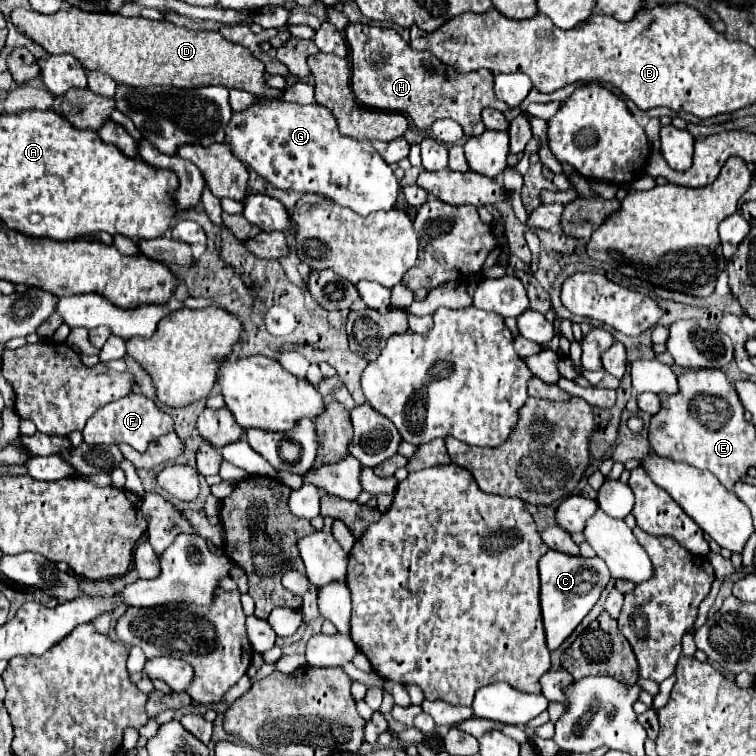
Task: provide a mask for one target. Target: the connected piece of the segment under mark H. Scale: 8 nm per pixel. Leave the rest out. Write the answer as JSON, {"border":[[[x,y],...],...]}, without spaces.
{"border":[[[349,22],[345,38],[351,52],[351,88],[357,102],[375,110],[403,112],[413,120],[417,130],[429,130],[435,120],[451,118],[461,124],[465,136],[479,136],[485,130],[481,120],[485,108],[499,112],[509,110],[507,104],[495,98],[491,72],[455,72],[455,68],[439,62],[431,52],[411,50],[393,28]]]}

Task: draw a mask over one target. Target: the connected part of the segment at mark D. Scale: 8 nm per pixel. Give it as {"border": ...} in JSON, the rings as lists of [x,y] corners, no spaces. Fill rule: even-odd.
{"border":[[[71,6],[55,14],[44,15],[33,10],[13,8],[11,24],[27,38],[39,44],[47,54],[71,54],[87,72],[101,70],[127,86],[225,86],[247,90],[255,96],[276,98],[281,91],[265,86],[265,66],[241,44],[227,42],[219,32],[187,30],[171,22],[147,18],[125,18],[121,14],[85,12]]]}

